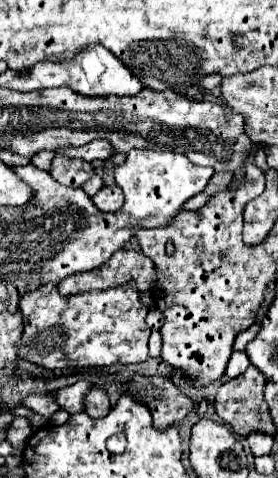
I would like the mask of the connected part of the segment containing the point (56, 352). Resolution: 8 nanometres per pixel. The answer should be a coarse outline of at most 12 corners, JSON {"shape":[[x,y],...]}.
{"shape":[[133,281],[19,299],[19,357],[83,369],[149,359]]}

